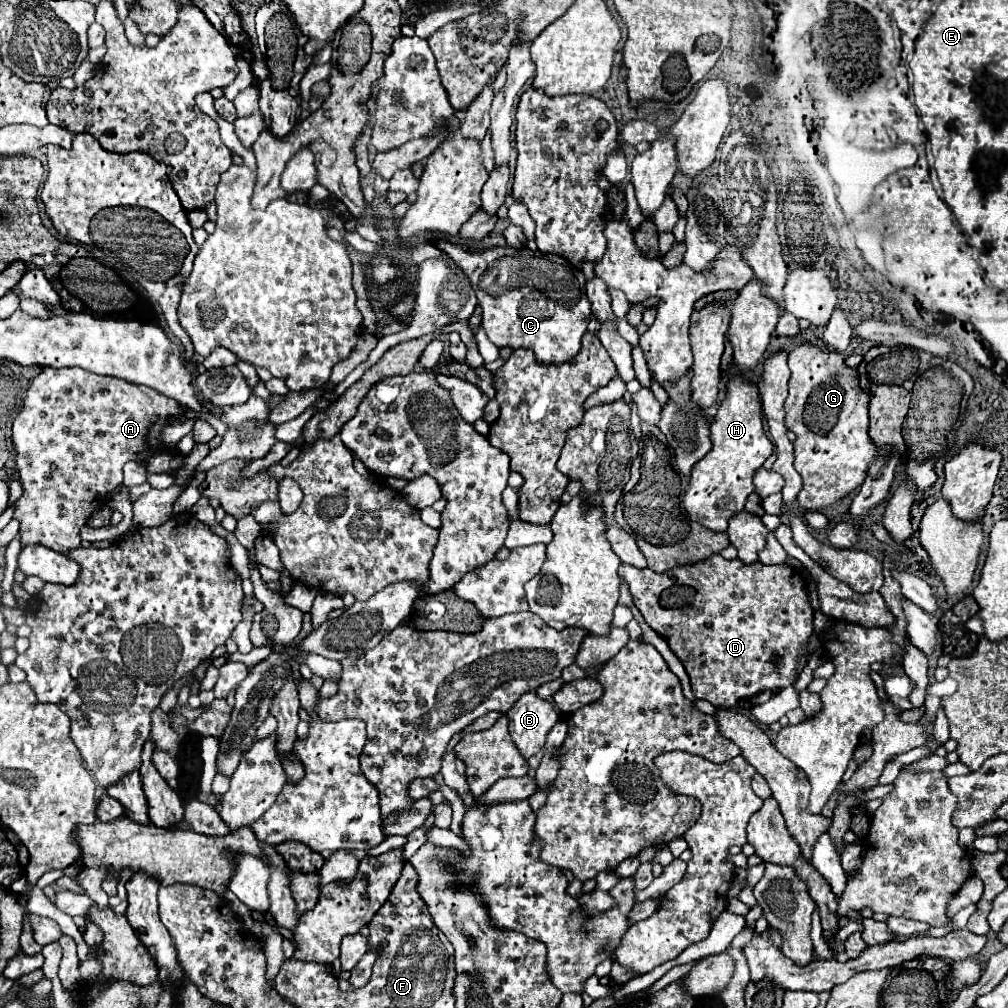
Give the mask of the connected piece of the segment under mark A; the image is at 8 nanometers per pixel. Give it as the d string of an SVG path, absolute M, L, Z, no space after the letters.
M45 367L31 381L23 409L13 421L17 471L23 483L23 495L15 503L13 517L21 521L21 543L39 543L57 553L67 553L69 549L79 547L79 529L105 505L105 497L123 483L123 465L127 461L145 463L153 453L161 451L161 429L179 419L181 411L177 401L145 385L89 373L81 367Z

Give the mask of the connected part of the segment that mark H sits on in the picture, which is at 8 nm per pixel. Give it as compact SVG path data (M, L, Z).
M735 377L727 385L727 397L721 403L711 425L711 451L693 467L683 507L689 517L711 531L727 531L727 521L743 511L747 497L755 491L753 477L773 453L773 443L767 439L761 421L761 401L755 385Z

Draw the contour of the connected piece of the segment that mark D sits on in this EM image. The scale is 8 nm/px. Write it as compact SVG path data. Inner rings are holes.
M711 555L705 561L677 567L663 575L647 567L637 569L623 563L619 577L629 585L633 603L643 613L647 625L663 635L671 651L681 659L697 699L707 699L715 707L735 707L737 701L753 697L763 689L793 685L807 663L805 643L813 635L813 609L807 599L805 575L785 563L763 565L755 561L745 565L739 559L727 561L721 555Z

